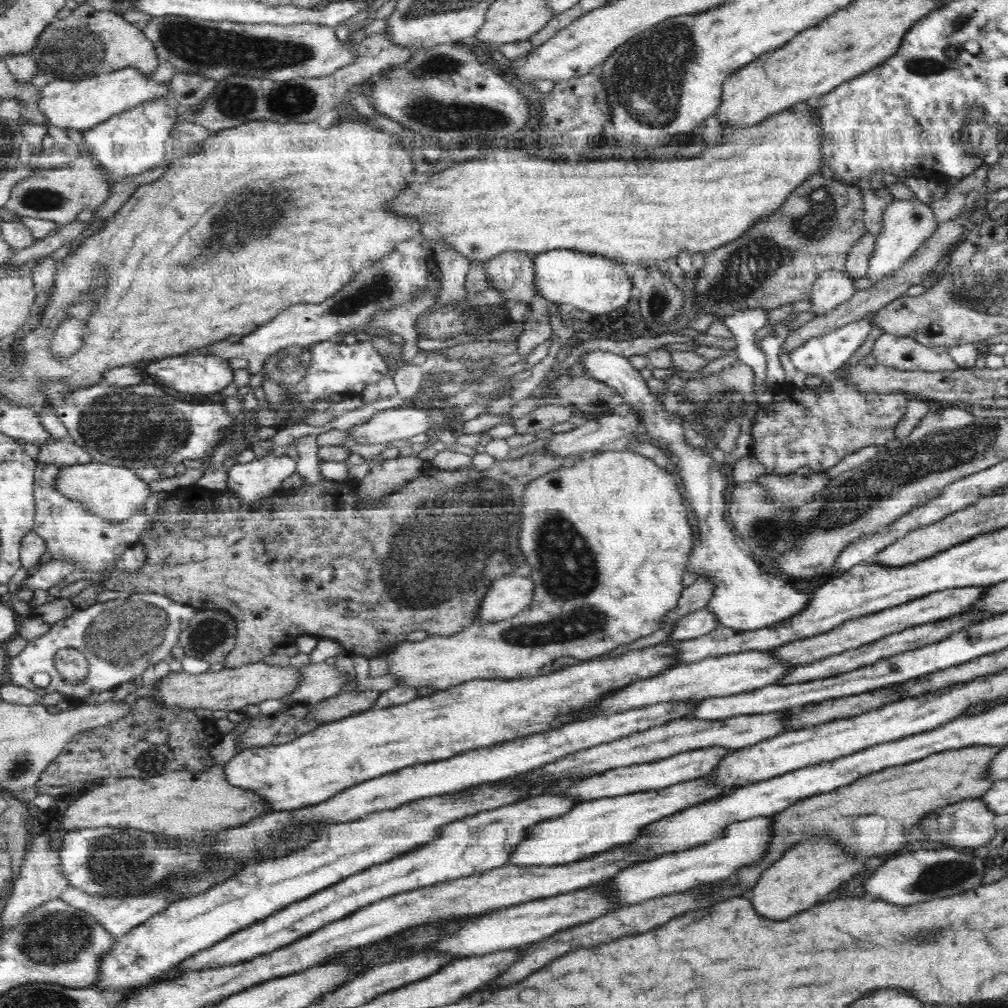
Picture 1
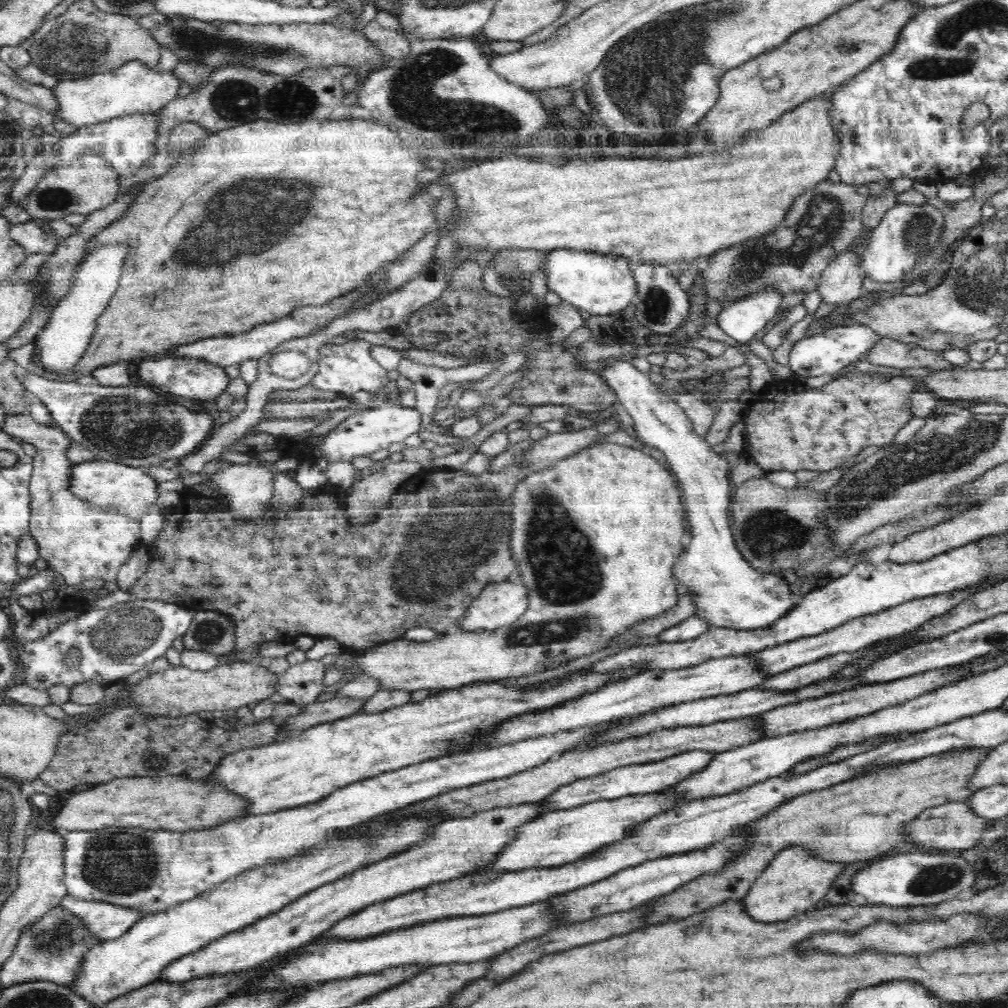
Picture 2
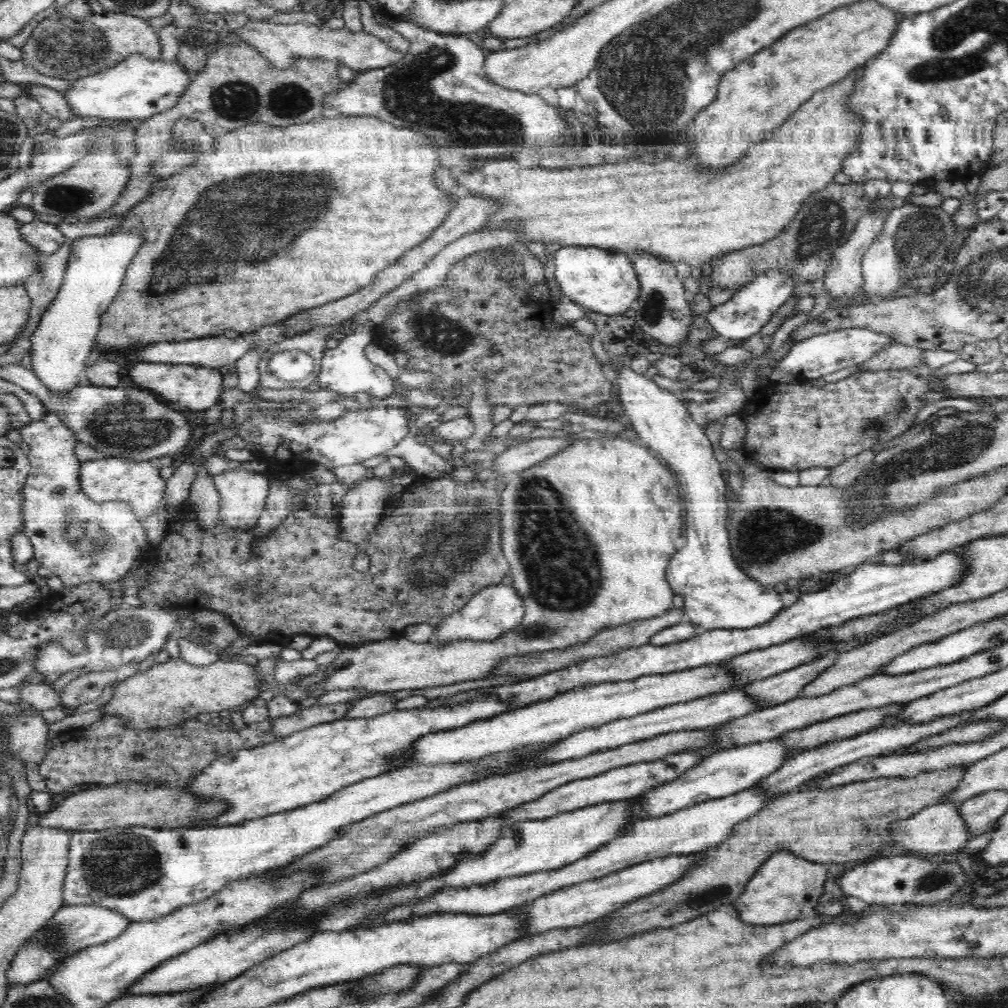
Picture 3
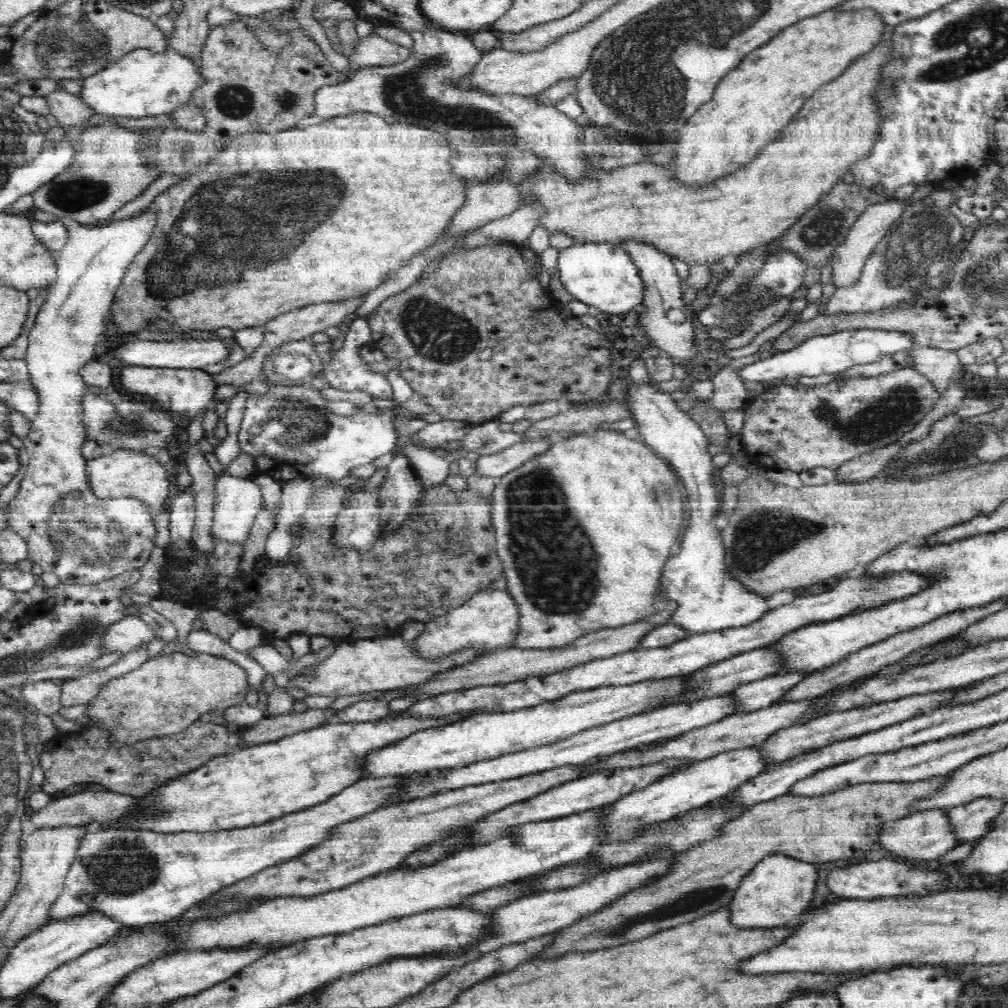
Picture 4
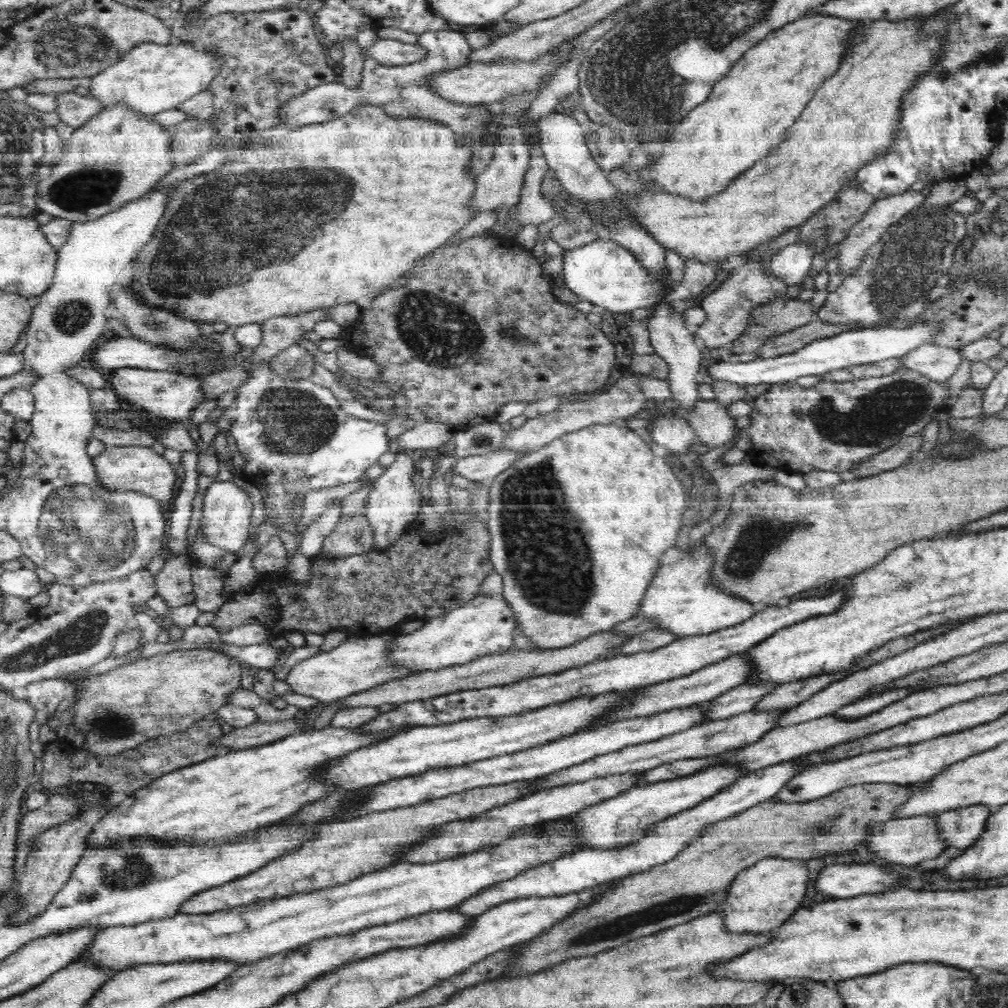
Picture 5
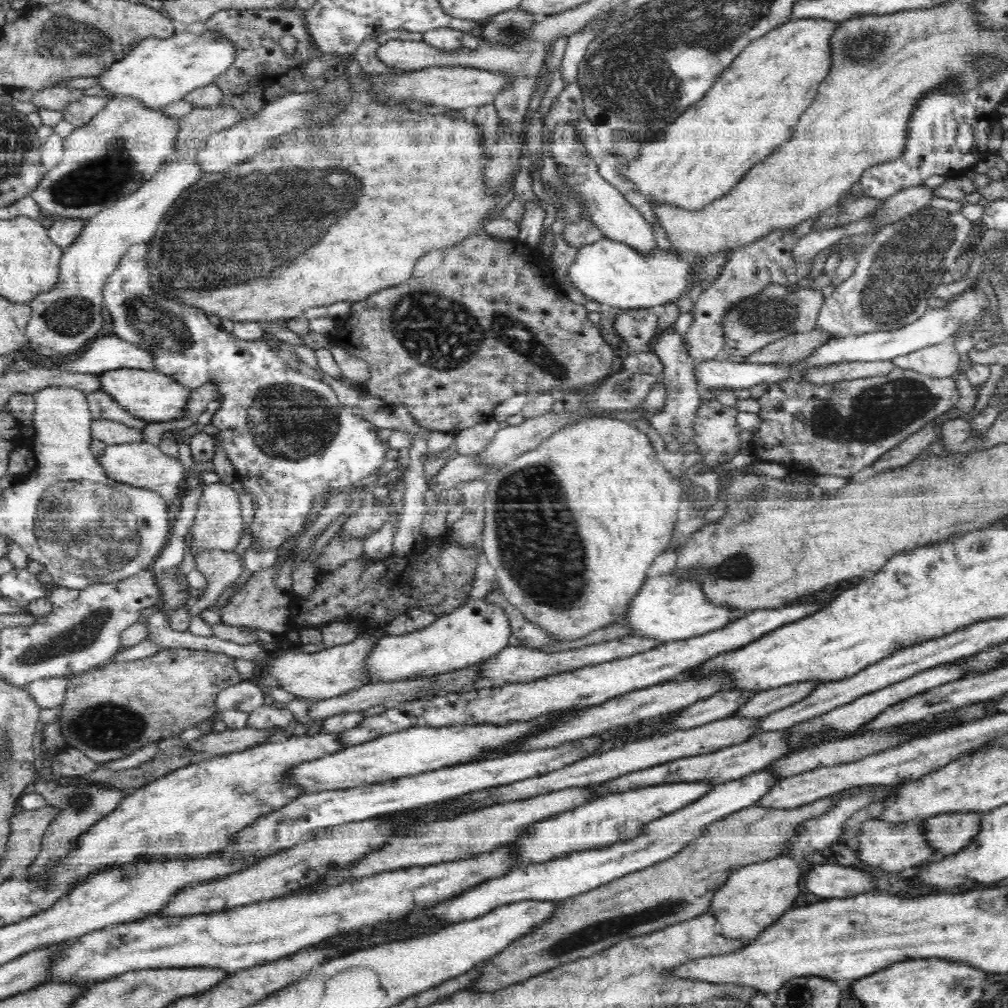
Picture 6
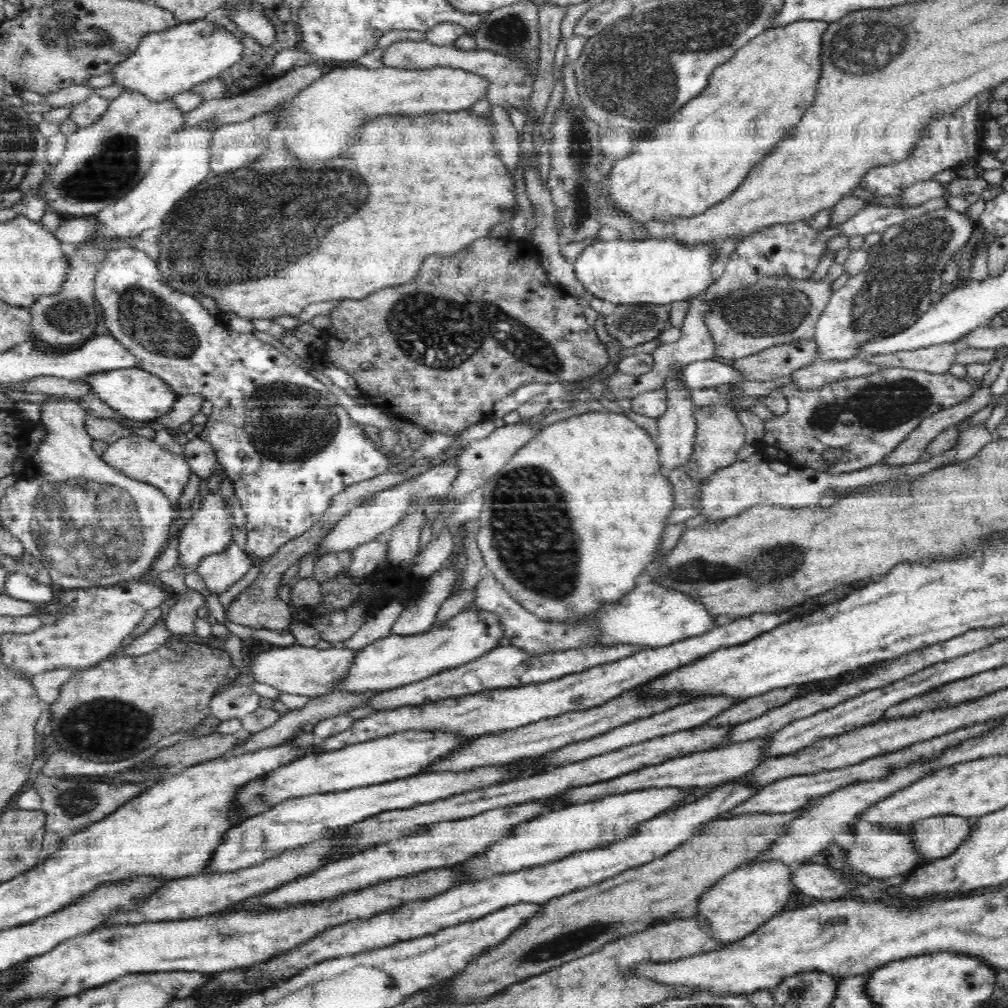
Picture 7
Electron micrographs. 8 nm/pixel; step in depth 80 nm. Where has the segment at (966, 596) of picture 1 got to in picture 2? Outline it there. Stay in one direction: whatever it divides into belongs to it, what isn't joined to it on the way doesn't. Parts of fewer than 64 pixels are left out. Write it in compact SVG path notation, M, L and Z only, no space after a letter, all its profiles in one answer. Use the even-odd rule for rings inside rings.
M956 589L956 590L950 590L948 592L942 592L942 594L935 594L935 595L930 595L926 596L924 598L915 598L913 601L908 601L908 602L903 602L901 605L898 606L893 606L892 608L880 611L876 614L870 614L866 615L865 617L859 617L853 620L850 620L848 623L842 624L840 627L836 627L830 630L827 630L825 633L822 634L817 634L816 636L813 637L804 637L804 638L799 638L790 642L785 642L784 645L778 645L778 646L773 646L770 647L769 649L764 649L758 652L757 654L746 654L746 655L754 655L756 659L758 659L758 665L766 671L766 673L772 673L772 676L775 674L780 674L780 672L786 672L786 670L790 670L791 668L796 668L797 666L802 666L803 664L808 664L809 662L814 662L815 660L820 660L821 658L832 656L833 654L838 654L839 652L856 652L856 650L862 650L862 648L867 648L869 645L875 644L876 642L885 640L885 639L890 639L891 637L898 637L899 635L905 634L906 632L913 631L916 627L922 626L932 618L936 618L936 616L940 616L941 614L946 614L949 610L952 610L956 605L959 605L965 598L968 598L971 594L971 592L967 592L965 589Z

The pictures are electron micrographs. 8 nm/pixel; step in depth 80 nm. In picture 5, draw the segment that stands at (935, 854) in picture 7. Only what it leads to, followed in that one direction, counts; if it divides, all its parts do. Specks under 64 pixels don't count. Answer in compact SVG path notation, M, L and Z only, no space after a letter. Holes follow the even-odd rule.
M982 806L963 807L960 809L937 813L938 835L948 843L950 848L967 849L985 832L993 808Z

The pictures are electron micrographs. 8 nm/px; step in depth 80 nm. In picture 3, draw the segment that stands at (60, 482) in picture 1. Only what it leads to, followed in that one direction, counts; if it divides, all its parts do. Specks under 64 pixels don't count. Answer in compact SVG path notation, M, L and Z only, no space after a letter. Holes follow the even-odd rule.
M100 457L81 462L79 488L94 502L126 502L137 517L146 517L160 509L166 480L160 476L160 467L152 462L131 462L124 457Z

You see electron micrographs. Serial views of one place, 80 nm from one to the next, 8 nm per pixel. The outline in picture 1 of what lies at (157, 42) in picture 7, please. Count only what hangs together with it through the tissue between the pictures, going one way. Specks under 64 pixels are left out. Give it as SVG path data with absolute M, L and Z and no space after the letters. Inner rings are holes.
M134 67L120 69L97 77L79 81L56 79L38 90L38 110L46 117L46 126L52 125L62 130L76 129L80 132L93 129L115 114L126 112L142 102L152 102L169 97L168 83L156 82L152 77L144 77Z

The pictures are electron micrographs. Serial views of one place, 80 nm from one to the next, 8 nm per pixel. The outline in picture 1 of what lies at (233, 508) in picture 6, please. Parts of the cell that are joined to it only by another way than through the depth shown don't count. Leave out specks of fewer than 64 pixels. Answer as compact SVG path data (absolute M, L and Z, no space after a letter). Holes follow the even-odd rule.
M287 455L260 457L228 470L227 490L232 490L245 502L262 502L282 486L282 480L296 474L298 459Z

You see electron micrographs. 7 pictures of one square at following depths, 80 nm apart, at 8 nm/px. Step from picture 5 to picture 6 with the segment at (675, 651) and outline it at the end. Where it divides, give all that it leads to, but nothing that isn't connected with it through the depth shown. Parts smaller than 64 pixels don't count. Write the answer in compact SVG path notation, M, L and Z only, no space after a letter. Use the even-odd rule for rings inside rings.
M796 604L784 606L778 610L754 610L746 618L734 621L732 625L701 634L684 640L676 640L660 644L646 652L639 652L626 658L610 660L578 670L535 679L532 682L514 682L504 686L452 691L436 694L430 698L415 701L400 701L398 706L384 712L364 718L360 725L340 733L344 743L354 746L374 740L385 734L395 733L402 729L417 726L456 726L459 723L508 723L514 719L531 719L546 711L560 711L572 707L592 708L622 694L640 690L655 684L672 681L682 674L698 669L702 664L718 656L737 651L758 641L765 634L790 623L809 617L822 606L816 604Z

